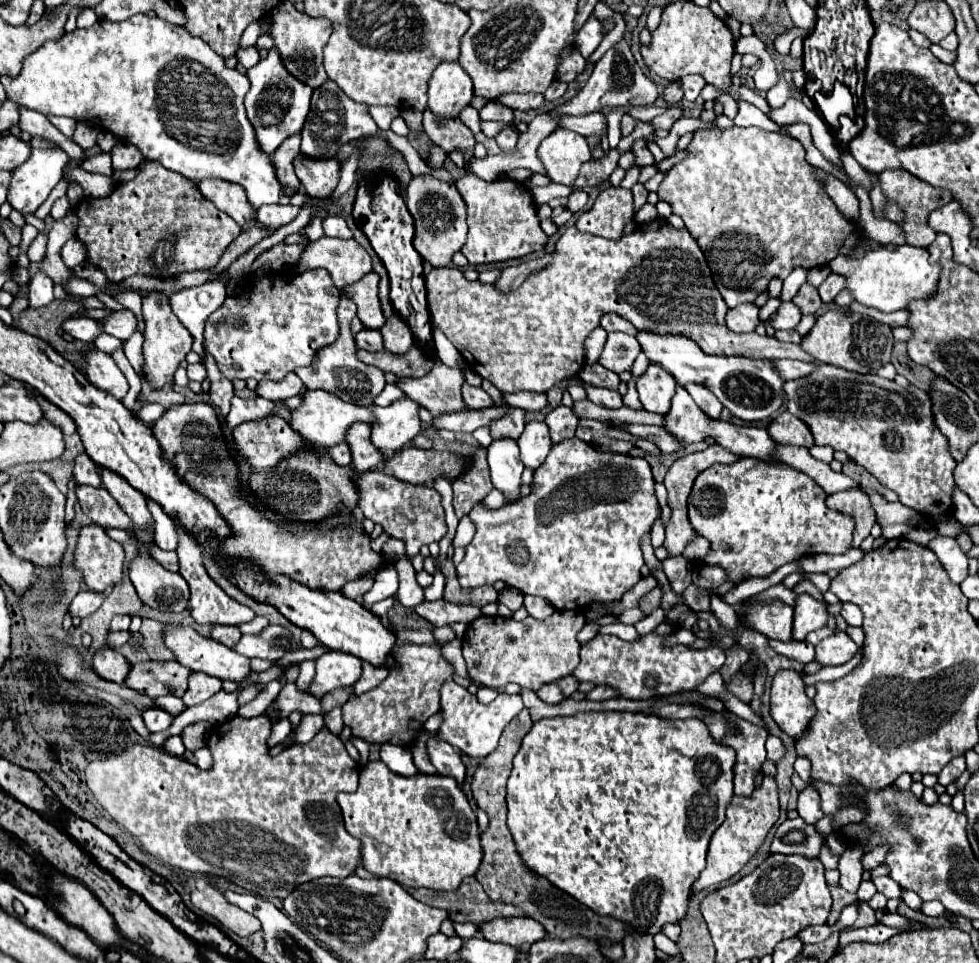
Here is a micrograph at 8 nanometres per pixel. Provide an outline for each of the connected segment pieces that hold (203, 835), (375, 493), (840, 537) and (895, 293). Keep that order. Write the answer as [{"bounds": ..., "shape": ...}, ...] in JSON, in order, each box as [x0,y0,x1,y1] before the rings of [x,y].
[{"bounds":[85,715,361,899],"shape":[[[235,715],[233,719],[215,725],[209,739],[207,739],[207,747],[209,747],[209,751],[213,755],[213,767],[207,769],[207,771],[199,769],[199,767],[190,764],[185,759],[169,755],[159,747],[133,745],[131,749],[127,749],[121,755],[91,761],[87,765],[87,769],[85,769],[85,779],[87,779],[87,785],[93,791],[95,799],[109,813],[109,817],[115,823],[119,823],[121,827],[125,827],[131,835],[135,835],[139,839],[139,843],[143,845],[143,849],[147,853],[151,853],[153,857],[157,857],[159,861],[163,861],[167,865],[173,865],[173,867],[179,867],[179,869],[185,869],[185,871],[191,871],[191,873],[209,873],[209,875],[225,877],[227,881],[233,881],[235,885],[239,885],[239,887],[243,887],[243,889],[247,889],[247,891],[251,891],[255,895],[261,895],[265,899],[269,899],[269,897],[285,899],[301,883],[307,883],[307,881],[313,881],[313,879],[319,879],[319,877],[327,877],[327,875],[343,879],[343,877],[347,877],[347,875],[351,875],[355,871],[355,867],[359,863],[359,847],[361,845],[359,845],[359,841],[355,837],[351,837],[345,831],[341,809],[339,809],[335,797],[337,797],[339,791],[355,791],[357,789],[359,765],[347,755],[345,745],[341,743],[341,739],[337,735],[333,735],[327,727],[323,727],[307,745],[293,745],[285,753],[279,753],[277,757],[271,757],[269,755],[271,747],[267,745],[267,741],[271,737],[271,727],[273,727],[273,723],[263,715],[253,717],[253,719],[245,719],[241,715]]]},{"bounds":[355,471,447,559],"shape":[[[381,471],[357,473],[355,485],[357,485],[357,495],[359,495],[357,509],[367,519],[371,519],[375,523],[381,523],[385,533],[405,541],[409,559],[419,555],[421,545],[441,541],[441,537],[447,533],[445,513],[443,513],[443,507],[441,507],[441,497],[433,487],[403,483],[403,481],[399,481],[399,479],[395,479],[387,473],[381,473]]]},{"bounds":[689,457,853,583],"shape":[[[743,457],[743,459],[739,459],[739,461],[735,461],[735,463],[729,463],[729,465],[725,465],[725,463],[715,463],[715,465],[711,465],[709,469],[705,469],[703,473],[699,473],[699,477],[695,479],[693,491],[691,491],[691,495],[689,495],[689,517],[691,517],[693,529],[695,529],[699,535],[703,535],[705,539],[711,541],[711,553],[705,557],[705,563],[723,567],[723,569],[727,571],[729,579],[735,581],[735,583],[739,583],[739,581],[743,581],[745,577],[767,577],[767,575],[771,575],[777,567],[781,567],[781,565],[785,565],[785,563],[789,563],[789,561],[795,561],[795,559],[799,559],[799,557],[811,555],[811,553],[847,553],[847,551],[851,549],[851,541],[853,541],[853,521],[849,519],[847,513],[829,509],[827,503],[825,503],[825,499],[827,499],[825,491],[823,491],[811,477],[807,477],[805,473],[801,473],[801,471],[797,471],[797,469],[785,465],[785,463],[775,463],[775,465],[771,465],[771,463],[767,463],[767,461]]]},{"bounds":[829,245,941,313],"shape":[[[883,245],[873,253],[867,253],[865,257],[835,257],[829,267],[833,273],[847,277],[847,289],[853,293],[855,301],[875,307],[883,313],[899,311],[907,307],[915,299],[929,299],[937,293],[941,265],[929,261],[929,253],[925,247],[913,247],[913,245]]]}]

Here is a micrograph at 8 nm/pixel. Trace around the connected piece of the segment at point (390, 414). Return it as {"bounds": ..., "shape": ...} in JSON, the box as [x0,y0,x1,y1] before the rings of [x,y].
{"bounds":[371,399,421,453],"shape":[[[399,399],[391,403],[389,407],[373,405],[371,413],[375,415],[375,421],[371,423],[371,443],[383,453],[393,453],[393,451],[403,449],[417,433],[421,433],[421,421],[419,421],[417,409],[419,405],[411,399]]]}

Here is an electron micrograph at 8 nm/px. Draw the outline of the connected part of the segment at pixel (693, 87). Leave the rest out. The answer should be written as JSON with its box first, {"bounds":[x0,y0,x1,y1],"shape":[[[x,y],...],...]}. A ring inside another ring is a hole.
{"bounds":[677,75,705,101],"shape":[[[687,75],[687,77],[679,77],[677,83],[681,85],[683,93],[685,93],[685,99],[687,101],[695,101],[699,97],[699,91],[701,87],[705,85],[705,81],[699,77],[699,75]]]}

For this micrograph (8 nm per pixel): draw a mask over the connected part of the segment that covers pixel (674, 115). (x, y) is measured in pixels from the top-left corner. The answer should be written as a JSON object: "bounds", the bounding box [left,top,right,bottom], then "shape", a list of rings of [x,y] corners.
{"bounds":[651,107,681,131],"shape":[[[669,107],[663,115],[651,119],[651,125],[653,125],[655,129],[667,129],[667,131],[669,131],[671,125],[673,125],[679,117],[681,117],[681,109],[679,109],[679,107]]]}

